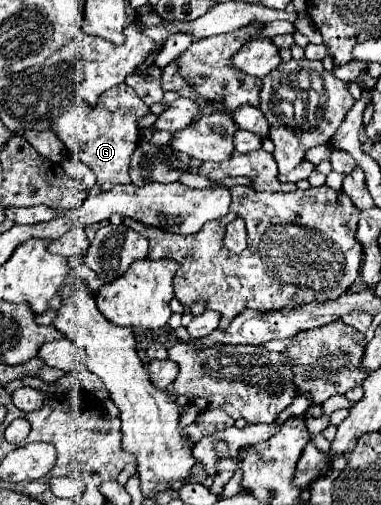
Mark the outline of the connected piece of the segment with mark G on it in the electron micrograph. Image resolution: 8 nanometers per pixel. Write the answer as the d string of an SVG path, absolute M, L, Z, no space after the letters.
M126 85L112 87L98 99L94 107L88 105L72 105L60 117L52 123L52 131L64 141L66 149L78 157L82 163L86 163L98 177L98 185L108 191L114 185L130 183L128 177L128 165L130 155L138 147L138 117L150 113L148 105Z

